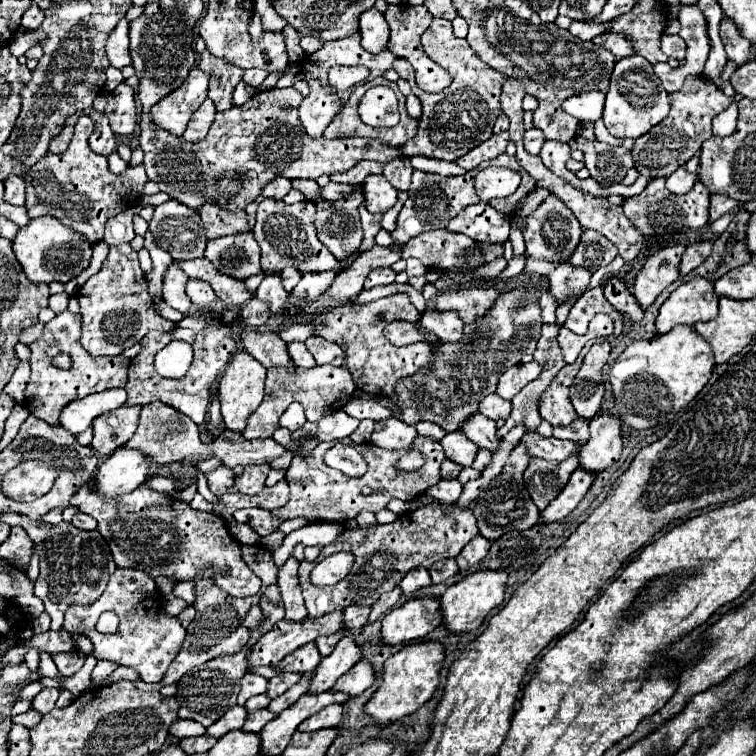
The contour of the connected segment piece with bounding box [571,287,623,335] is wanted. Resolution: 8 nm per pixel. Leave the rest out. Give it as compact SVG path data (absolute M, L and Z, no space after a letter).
M595 287L595 289L589 289L589 291L585 291L579 299L577 299L577 303L573 305L573 309L571 311L603 311L603 313L607 313L615 323L617 323L617 335L619 335L619 331L621 331L621 313L617 313L613 307L611 307L611 303L601 295L601 287Z

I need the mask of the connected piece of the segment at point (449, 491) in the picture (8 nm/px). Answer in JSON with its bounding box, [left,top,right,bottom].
[425,479,463,503]

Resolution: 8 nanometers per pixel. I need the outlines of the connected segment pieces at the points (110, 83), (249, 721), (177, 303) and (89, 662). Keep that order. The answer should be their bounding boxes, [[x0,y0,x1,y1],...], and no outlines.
[[105,67,123,93],[243,709,275,733],[163,263,193,315],[39,655,97,697]]

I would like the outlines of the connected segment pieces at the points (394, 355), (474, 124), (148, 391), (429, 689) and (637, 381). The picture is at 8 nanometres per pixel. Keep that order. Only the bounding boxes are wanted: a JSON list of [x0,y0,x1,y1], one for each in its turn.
[[313,293,433,397],[393,19,507,161],[125,323,237,425],[365,641,445,723],[609,325,713,431]]

